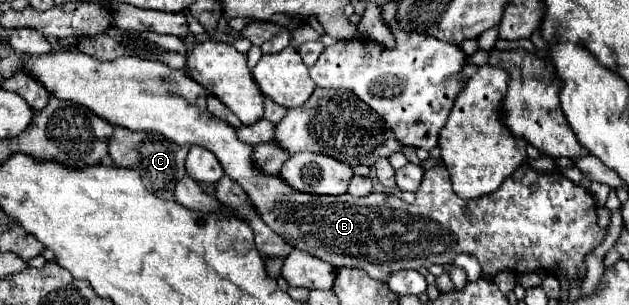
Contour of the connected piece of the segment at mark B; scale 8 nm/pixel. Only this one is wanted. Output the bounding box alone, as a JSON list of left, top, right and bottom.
[23,53,609,287]

